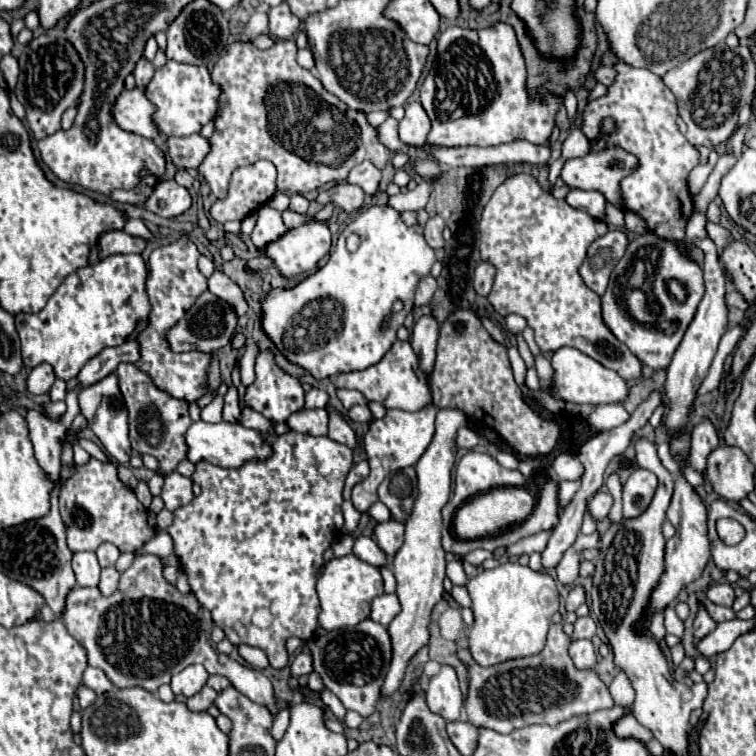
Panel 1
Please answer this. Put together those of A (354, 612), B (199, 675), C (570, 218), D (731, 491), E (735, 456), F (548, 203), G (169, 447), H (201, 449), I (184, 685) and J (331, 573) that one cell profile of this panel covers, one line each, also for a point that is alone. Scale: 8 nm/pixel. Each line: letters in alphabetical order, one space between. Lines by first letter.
A J
B I
C F
D E
G
H

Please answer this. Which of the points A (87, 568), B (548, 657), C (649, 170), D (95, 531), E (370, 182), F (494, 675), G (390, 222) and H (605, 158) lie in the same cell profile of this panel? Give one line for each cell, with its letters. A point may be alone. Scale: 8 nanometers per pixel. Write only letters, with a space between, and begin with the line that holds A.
A
B F
C
D
E
G
H

